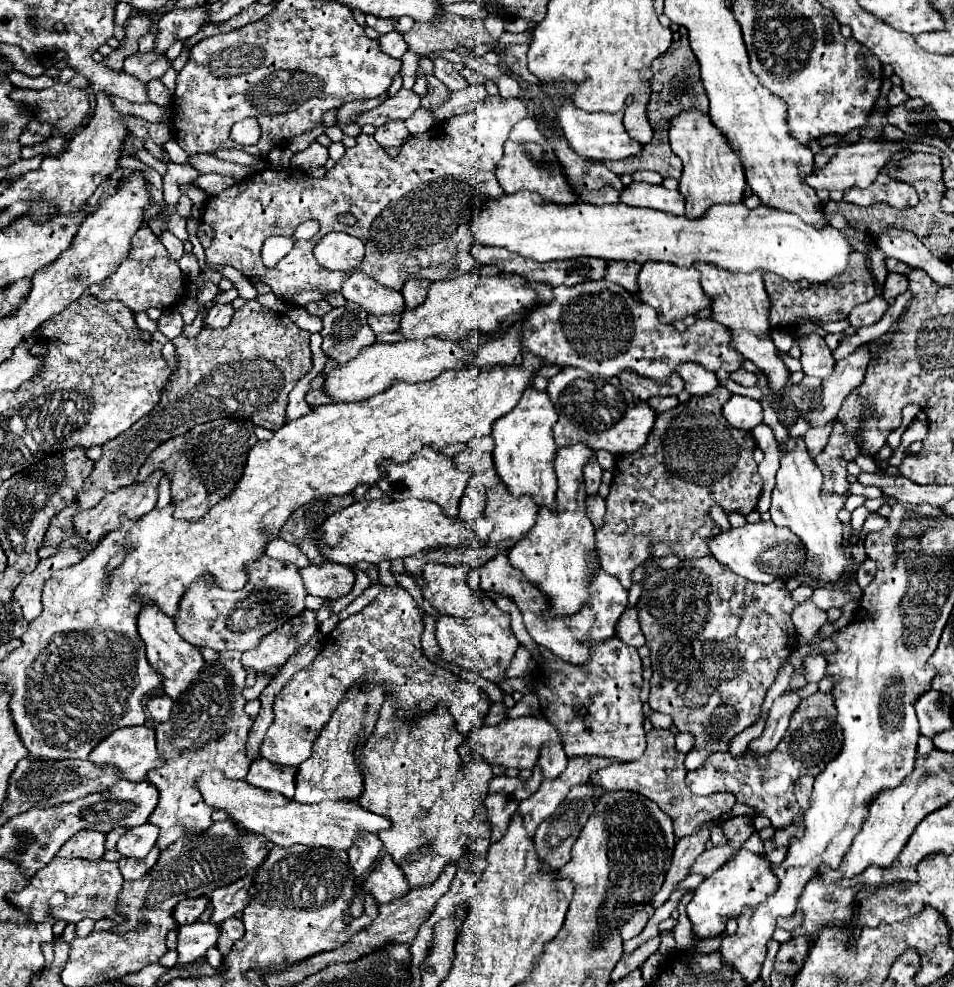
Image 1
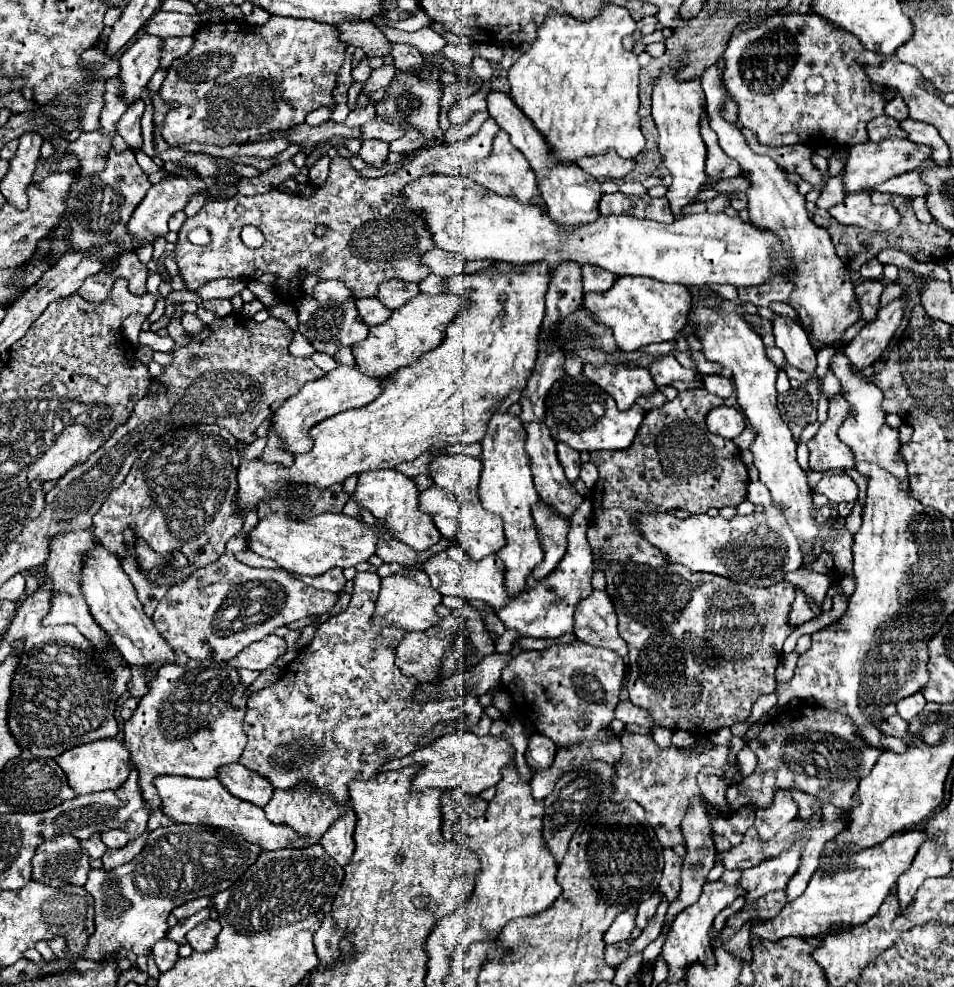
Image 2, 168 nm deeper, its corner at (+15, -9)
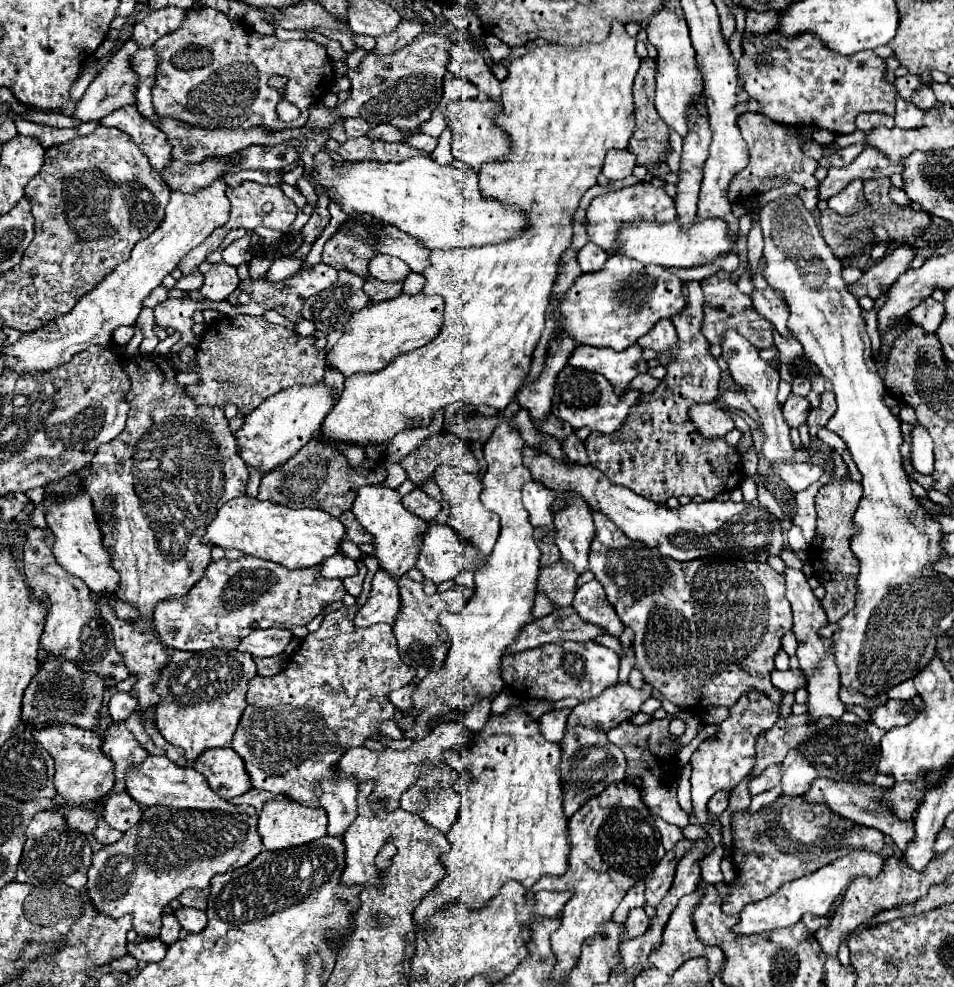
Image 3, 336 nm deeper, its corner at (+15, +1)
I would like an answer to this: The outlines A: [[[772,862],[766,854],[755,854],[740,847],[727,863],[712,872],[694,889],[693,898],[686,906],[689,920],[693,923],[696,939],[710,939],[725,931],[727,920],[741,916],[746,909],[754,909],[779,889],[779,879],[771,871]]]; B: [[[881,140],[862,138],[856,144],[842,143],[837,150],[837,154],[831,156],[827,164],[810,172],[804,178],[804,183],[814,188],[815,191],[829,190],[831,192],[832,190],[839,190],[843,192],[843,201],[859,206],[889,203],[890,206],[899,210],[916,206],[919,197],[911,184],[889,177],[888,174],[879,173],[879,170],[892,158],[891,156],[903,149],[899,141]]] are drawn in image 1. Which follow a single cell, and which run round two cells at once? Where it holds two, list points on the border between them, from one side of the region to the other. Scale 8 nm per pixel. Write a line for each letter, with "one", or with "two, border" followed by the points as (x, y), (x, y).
A: one
B: two, border (879, 173), (865, 188), (855, 186), (842, 191)

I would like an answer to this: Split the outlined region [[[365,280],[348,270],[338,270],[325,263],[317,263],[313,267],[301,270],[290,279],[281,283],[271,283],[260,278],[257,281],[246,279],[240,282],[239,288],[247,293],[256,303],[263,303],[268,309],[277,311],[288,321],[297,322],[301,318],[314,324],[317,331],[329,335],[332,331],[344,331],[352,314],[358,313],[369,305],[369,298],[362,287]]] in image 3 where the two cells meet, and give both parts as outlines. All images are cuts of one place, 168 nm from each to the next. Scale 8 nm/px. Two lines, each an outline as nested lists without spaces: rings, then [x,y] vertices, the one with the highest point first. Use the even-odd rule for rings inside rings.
[[[317,263],[306,270],[298,271],[296,275],[281,283],[271,283],[263,278],[257,281],[248,278],[242,283],[240,282],[239,288],[247,293],[252,301],[263,303],[268,309],[273,309],[279,315],[282,315],[284,318],[286,317],[288,321],[297,322],[301,319],[301,307],[304,301],[308,300],[308,297],[317,295],[320,291],[336,283],[338,273],[338,270],[332,268],[332,266],[325,265],[325,263]]]
[[[340,270],[336,283],[304,301],[301,318],[313,323],[324,335],[343,332],[352,314],[369,305],[369,298],[362,290],[364,282],[351,271]]]

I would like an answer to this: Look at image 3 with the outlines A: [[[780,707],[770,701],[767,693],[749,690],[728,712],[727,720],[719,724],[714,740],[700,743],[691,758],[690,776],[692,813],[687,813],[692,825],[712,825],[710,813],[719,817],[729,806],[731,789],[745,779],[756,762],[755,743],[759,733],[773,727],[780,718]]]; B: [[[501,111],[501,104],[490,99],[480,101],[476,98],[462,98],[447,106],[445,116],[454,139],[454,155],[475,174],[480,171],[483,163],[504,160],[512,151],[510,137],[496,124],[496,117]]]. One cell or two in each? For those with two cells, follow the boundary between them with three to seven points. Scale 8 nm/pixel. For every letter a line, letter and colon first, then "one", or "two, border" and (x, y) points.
A: two, border (730, 790), (724, 787), (709, 799), (707, 808), (710, 812)
B: one

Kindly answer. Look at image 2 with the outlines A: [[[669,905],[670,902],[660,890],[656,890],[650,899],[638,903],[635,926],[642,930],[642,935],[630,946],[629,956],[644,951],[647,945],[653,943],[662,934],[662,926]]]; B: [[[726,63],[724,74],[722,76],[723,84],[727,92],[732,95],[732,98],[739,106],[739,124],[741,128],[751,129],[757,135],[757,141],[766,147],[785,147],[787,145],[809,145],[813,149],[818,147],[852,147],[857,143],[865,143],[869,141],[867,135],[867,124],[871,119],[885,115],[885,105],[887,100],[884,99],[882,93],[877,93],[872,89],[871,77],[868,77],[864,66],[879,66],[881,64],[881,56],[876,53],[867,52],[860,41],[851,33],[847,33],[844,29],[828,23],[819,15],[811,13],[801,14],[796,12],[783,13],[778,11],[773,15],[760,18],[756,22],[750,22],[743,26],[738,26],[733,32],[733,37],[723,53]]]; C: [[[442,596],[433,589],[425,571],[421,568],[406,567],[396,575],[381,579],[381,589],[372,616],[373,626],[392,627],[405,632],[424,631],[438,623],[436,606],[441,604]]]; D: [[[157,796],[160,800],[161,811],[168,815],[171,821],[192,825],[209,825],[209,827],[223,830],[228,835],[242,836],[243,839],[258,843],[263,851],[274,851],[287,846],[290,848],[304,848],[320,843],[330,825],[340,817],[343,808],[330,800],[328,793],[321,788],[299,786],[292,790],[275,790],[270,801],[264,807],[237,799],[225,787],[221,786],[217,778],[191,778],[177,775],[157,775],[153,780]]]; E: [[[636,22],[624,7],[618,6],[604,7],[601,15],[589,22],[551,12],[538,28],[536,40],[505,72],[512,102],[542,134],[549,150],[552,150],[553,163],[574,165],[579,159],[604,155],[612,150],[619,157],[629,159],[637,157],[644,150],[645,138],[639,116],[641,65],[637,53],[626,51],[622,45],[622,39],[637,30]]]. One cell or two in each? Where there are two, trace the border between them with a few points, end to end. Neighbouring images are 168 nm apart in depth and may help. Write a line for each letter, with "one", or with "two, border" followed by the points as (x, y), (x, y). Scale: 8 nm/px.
A: two, border (664, 895), (653, 913), (642, 930)
B: one
C: one
D: two, border (263, 807), (263, 813), (269, 821), (289, 826), (296, 835), (296, 838), (289, 845)
E: one

